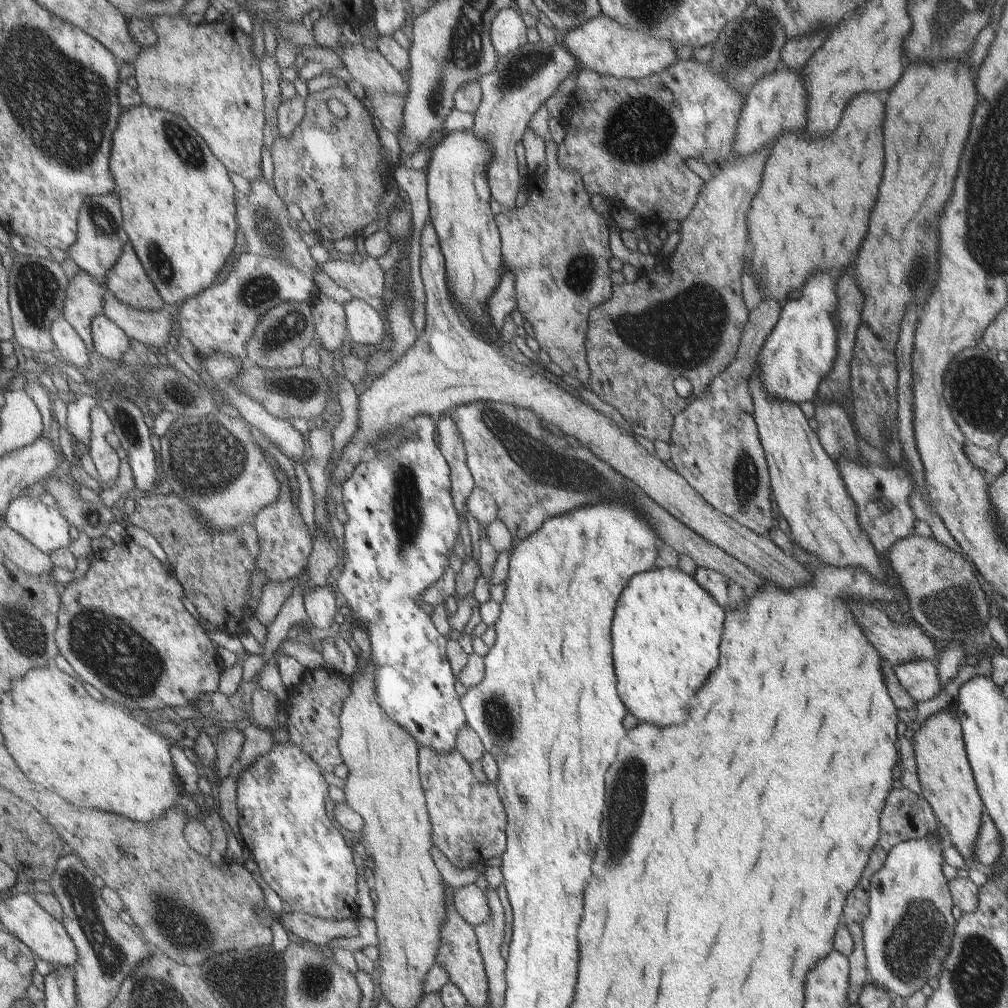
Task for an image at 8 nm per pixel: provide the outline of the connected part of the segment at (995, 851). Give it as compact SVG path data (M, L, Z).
M988 814L982 817L981 830L975 840L975 854L972 863L983 870L988 869L998 860L1001 854L1001 838L998 835L997 827Z

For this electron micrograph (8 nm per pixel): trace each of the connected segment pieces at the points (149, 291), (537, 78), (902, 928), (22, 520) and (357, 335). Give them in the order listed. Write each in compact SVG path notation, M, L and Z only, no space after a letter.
M130 242L123 249L114 269L107 274L105 282L108 291L113 292L117 300L137 310L161 311L167 306Z
M557 40L547 47L522 47L512 54L499 57L495 68L478 80L482 95L475 110L472 130L479 134L479 138L489 140L491 148L495 148L494 157L486 172L486 183L490 198L496 200L502 210L515 209L513 206L519 189L519 175L513 148L522 138L527 126L526 118L531 117L541 103L556 91L559 82L574 74L576 69L575 58Z
M933 833L930 837L907 839L895 845L885 864L873 876L869 884L868 913L862 922L862 943L868 970L868 982L882 986L889 995L906 998L926 984L929 978L941 973L941 962L949 952L949 940L953 934L951 897L947 890L944 873L941 838Z
M26 496L16 498L6 515L7 525L27 538L29 542L51 553L71 544L71 525L57 506L47 506L41 498Z
M352 299L344 303L348 318L348 334L356 349L383 348L381 340L385 324L371 305L362 300Z

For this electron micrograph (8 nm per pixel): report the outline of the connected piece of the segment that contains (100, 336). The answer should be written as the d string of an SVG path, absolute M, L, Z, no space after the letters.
M99 314L92 323L92 334L96 351L105 357L111 357L121 365L120 360L127 359L129 351L128 334L107 316Z

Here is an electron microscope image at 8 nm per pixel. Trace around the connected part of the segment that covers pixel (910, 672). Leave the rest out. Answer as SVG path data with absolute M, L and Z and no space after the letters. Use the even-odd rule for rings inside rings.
M915 657L909 662L893 666L893 672L915 703L935 697L940 690L936 666L928 658Z

